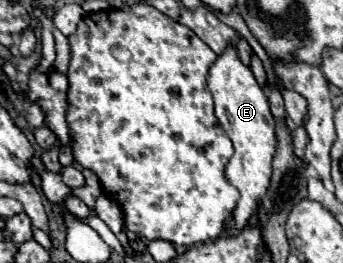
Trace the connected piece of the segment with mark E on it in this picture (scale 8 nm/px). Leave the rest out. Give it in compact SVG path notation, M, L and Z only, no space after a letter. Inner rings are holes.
M228 45L224 53L218 55L218 59L212 63L208 71L206 83L214 97L216 117L234 145L234 155L228 161L224 175L240 193L232 219L234 227L242 229L248 223L250 215L254 213L258 199L262 199L268 189L268 181L272 175L272 157L276 151L276 131L274 131L276 121L270 113L264 89L256 83L252 69L240 61L236 45Z

